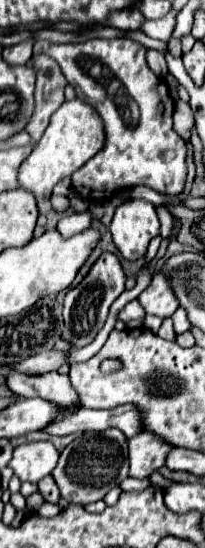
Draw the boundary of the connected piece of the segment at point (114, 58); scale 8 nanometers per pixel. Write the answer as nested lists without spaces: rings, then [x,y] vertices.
[[[88,39],[84,43],[76,45],[56,45],[50,41],[36,41],[34,53],[46,53],[50,55],[62,69],[66,81],[76,89],[78,99],[92,105],[106,129],[106,145],[104,149],[92,157],[86,165],[82,165],[72,175],[72,187],[84,201],[104,201],[110,199],[116,191],[136,187],[136,185],[148,185],[150,189],[162,193],[162,195],[180,195],[186,185],[186,143],[184,139],[172,129],[172,113],[174,113],[174,101],[168,93],[168,87],[162,79],[158,79],[146,65],[146,49],[132,41],[132,39]]]

